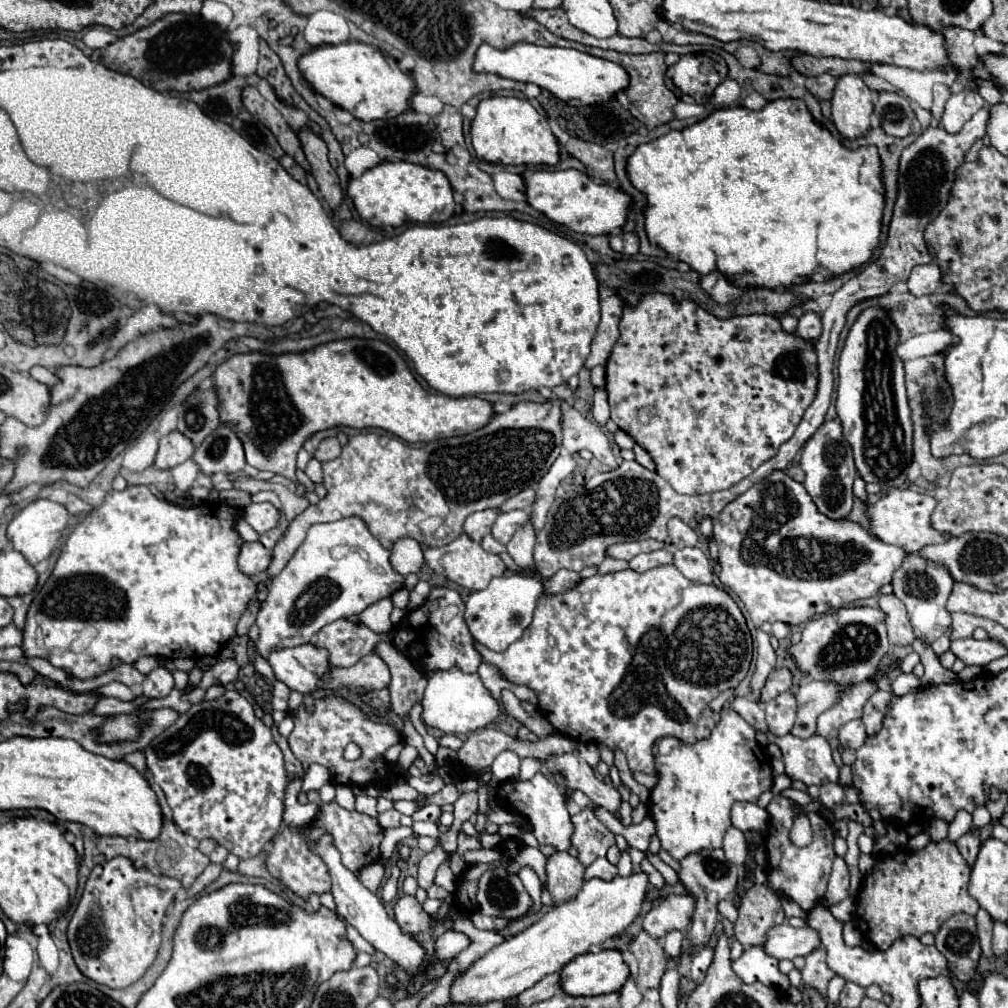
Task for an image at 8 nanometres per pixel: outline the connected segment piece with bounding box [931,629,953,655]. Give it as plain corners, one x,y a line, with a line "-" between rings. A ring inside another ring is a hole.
947,629
947,631
937,639
937,641
933,641
931,647
933,647
933,651
935,651
937,655
941,655
941,653
945,653
945,651
949,649
949,645
951,645
951,639
949,639
949,637
951,637
951,633
953,633
953,631

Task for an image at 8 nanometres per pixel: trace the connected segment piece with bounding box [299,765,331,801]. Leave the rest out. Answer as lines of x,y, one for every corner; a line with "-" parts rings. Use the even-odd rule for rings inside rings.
309,765
309,769
305,771
303,777
303,789
299,795
299,801
305,801
305,793
311,789
321,789
325,783
331,781
331,773
329,769
325,769
323,765

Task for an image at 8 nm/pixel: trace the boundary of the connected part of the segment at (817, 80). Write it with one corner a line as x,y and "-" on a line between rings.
823,73
823,75
817,75
817,77
807,77
805,79
805,87
817,99
831,99
833,89
835,89
835,83
837,83
837,79
833,75
829,75
829,73

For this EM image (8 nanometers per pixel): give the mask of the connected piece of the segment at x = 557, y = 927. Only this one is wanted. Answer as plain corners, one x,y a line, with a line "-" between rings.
639,871
633,873
629,877
613,877
611,881
605,879
591,879
585,881
581,891
571,897
569,901
555,905
549,913
545,913
535,925
527,927
525,931
521,931
515,937
509,937
507,941
503,941
501,945
493,947
487,955
483,955
481,959
477,959
465,975
455,977
453,987
451,987
451,1001
453,1003
489,1003
489,1001
503,1001
509,997
517,997
521,995
525,989
533,987
537,981
541,981
545,975
549,973
557,973
561,971
569,961
573,961
577,955
583,955
589,951
591,945
603,945
607,939
621,935
633,921
635,917
641,913
641,905
645,899
649,887
649,877
647,873

